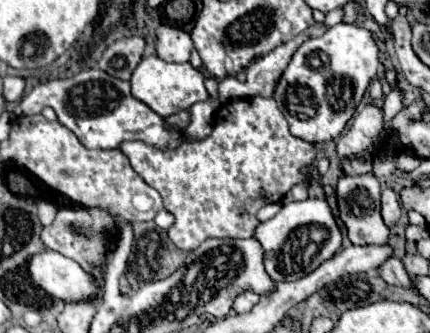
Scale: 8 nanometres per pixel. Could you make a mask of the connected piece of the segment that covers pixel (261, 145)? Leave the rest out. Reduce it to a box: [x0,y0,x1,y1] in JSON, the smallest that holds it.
[120,96,316,252]

